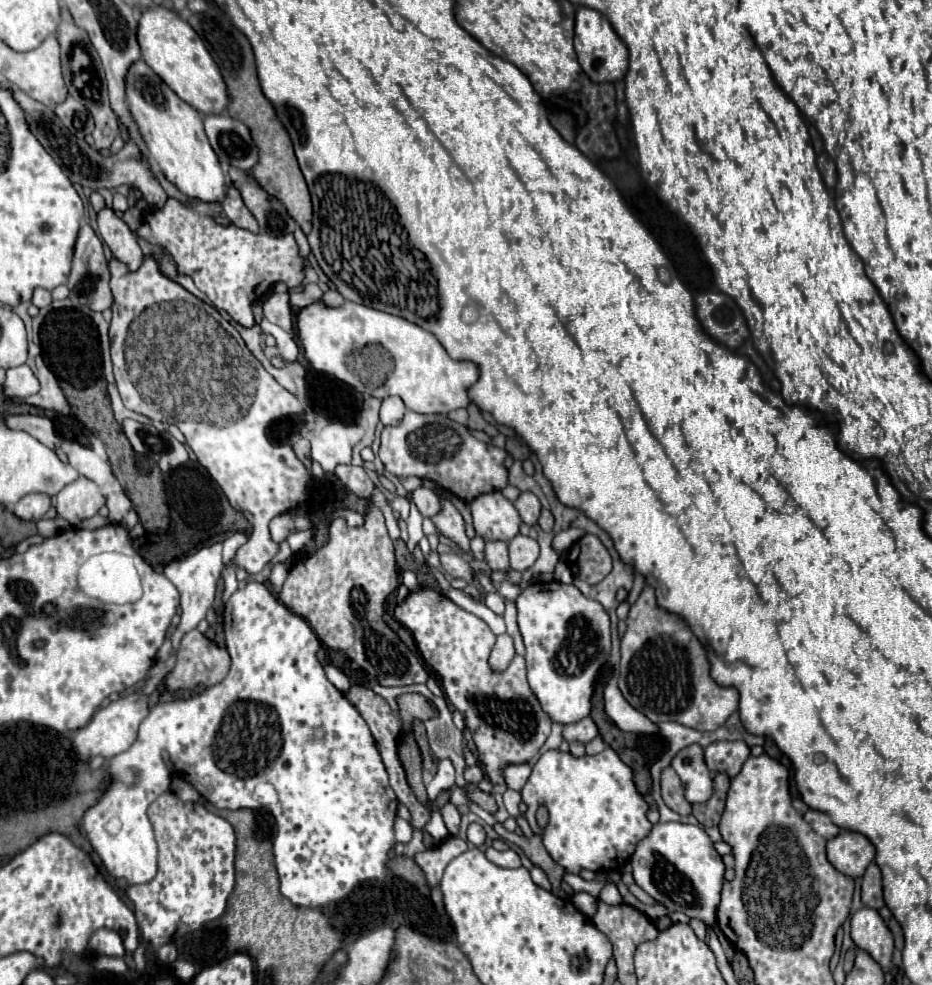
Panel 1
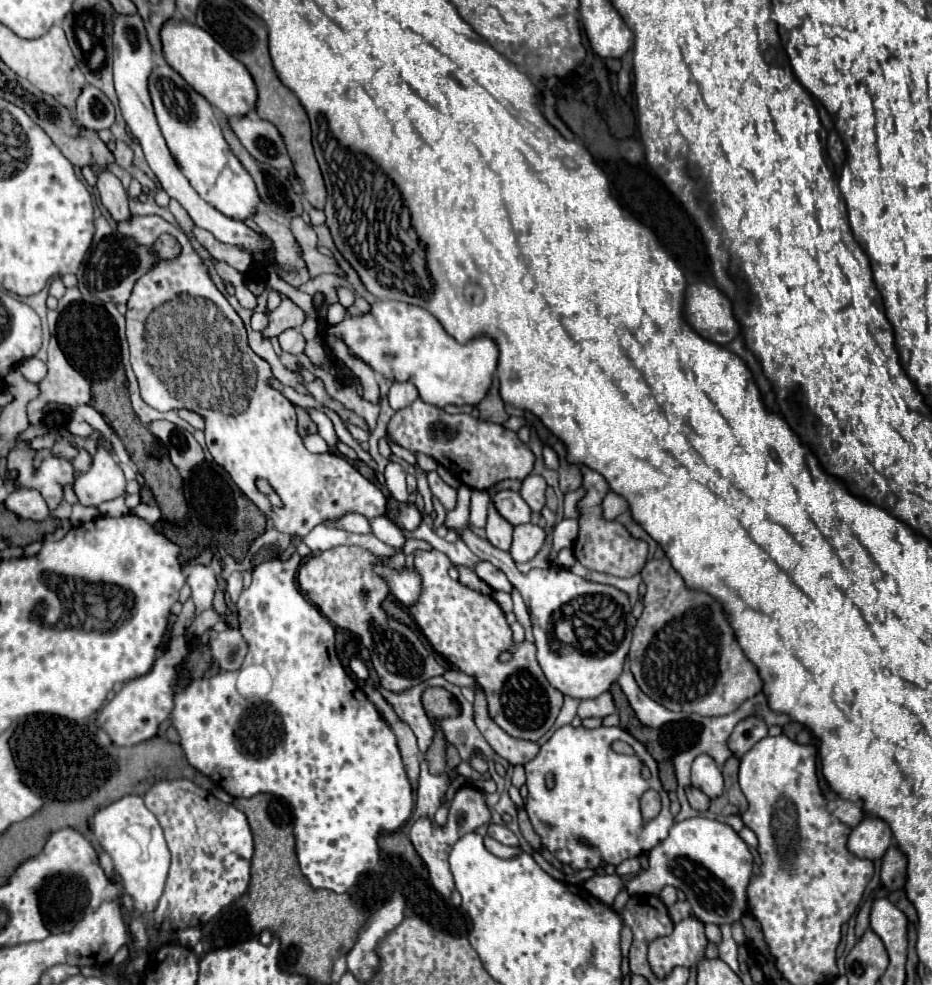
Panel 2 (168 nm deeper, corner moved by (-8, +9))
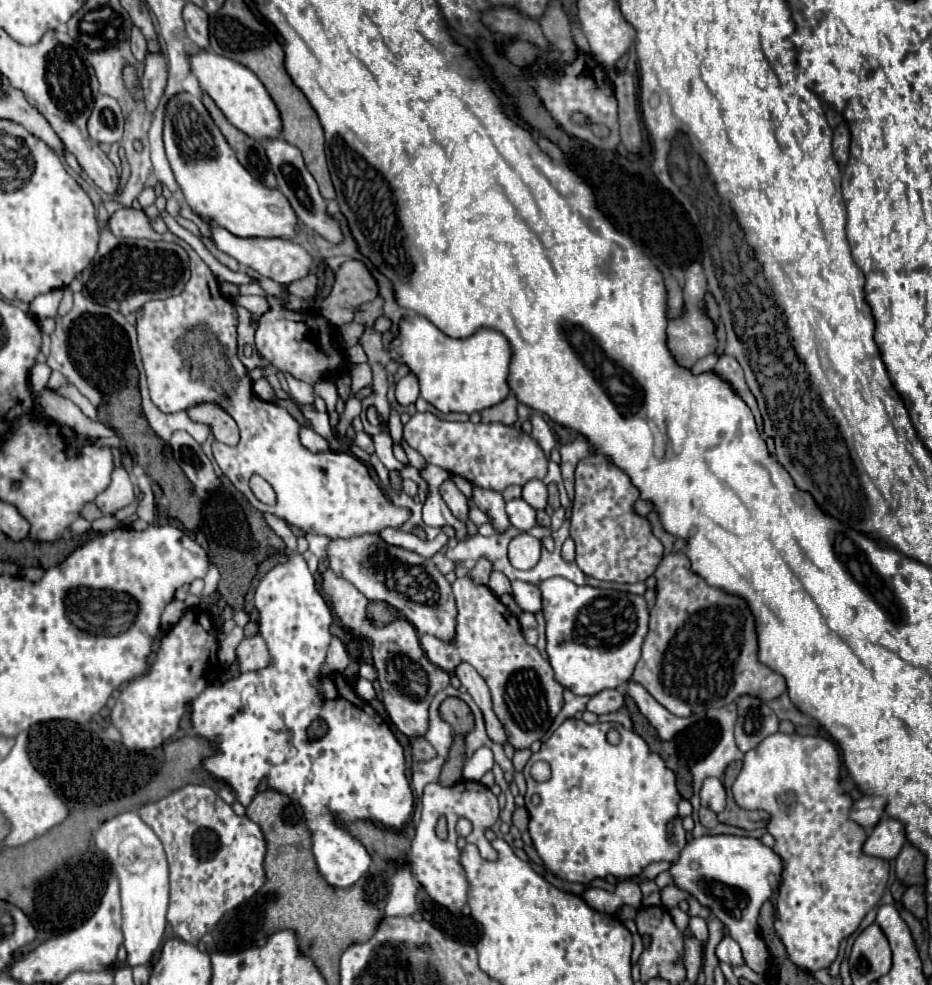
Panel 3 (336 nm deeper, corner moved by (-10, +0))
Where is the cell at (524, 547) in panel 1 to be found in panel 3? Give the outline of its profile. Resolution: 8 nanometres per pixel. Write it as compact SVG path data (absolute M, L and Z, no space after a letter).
M519 533L509 543L509 561L515 569L531 569L541 555L541 541L529 533Z

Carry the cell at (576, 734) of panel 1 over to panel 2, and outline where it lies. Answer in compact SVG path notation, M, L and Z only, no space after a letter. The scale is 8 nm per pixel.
M609 692L593 698L593 700L583 700L579 704L579 718L585 720L585 718L605 718L609 714L615 712L615 706L613 706L613 698Z

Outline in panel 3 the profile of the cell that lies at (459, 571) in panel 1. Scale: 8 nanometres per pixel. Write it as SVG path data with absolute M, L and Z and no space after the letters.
M513 581L513 597L523 611L531 611L531 613L541 611L541 601L543 599L541 599L541 593L539 593L537 585L523 583L523 581Z

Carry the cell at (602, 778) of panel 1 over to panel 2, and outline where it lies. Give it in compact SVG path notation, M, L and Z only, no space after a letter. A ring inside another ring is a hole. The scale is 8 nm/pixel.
M561 726L543 746L535 760L525 764L529 798L525 810L535 832L541 836L543 846L563 864L575 870L597 868L601 862L621 864L627 858L635 858L649 852L655 844L665 840L667 830L673 826L669 812L667 792L661 788L657 776L657 762L647 754L645 746L631 734L613 728L573 728ZM615 740L627 742L635 752L631 756L611 750ZM641 766L647 766L651 778L643 778ZM545 774L555 776L555 788L547 790ZM647 790L657 790L661 796L661 812L657 818L645 822L639 810L639 800Z

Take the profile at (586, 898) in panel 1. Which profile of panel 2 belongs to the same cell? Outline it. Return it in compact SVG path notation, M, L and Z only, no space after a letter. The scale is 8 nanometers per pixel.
M697 816L675 822L669 830L669 836L649 850L649 868L633 876L629 882L623 882L616 874L596 874L583 886L607 906L613 906L613 900L621 888L627 888L631 896L659 894L663 886L681 888L687 896L687 902L693 908L693 914L703 924L731 924L739 920L747 910L745 888L751 878L751 864L753 856L747 844L737 836L737 832L731 826Z

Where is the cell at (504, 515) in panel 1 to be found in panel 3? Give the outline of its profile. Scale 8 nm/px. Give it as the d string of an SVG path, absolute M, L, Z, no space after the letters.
M513 499L507 503L507 515L513 527L517 527L519 531L529 531L531 527L535 527L535 509L525 503L523 499Z

